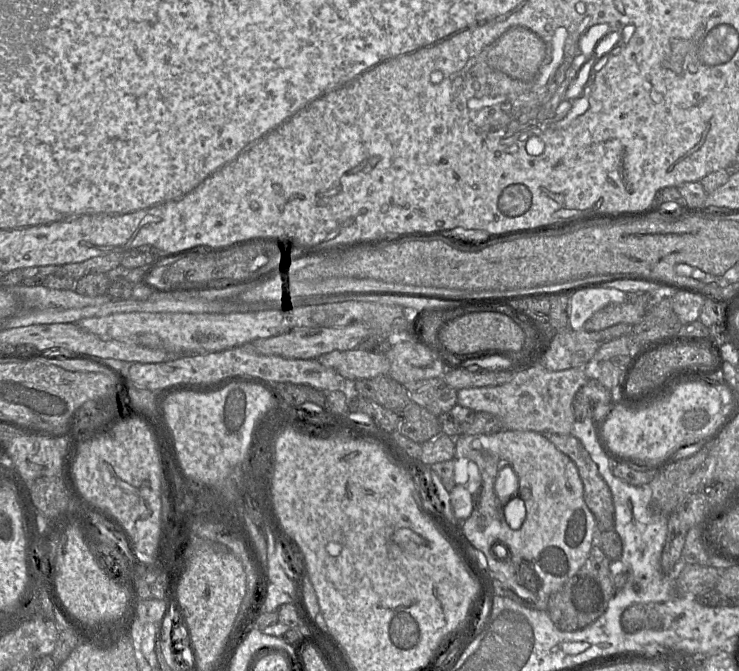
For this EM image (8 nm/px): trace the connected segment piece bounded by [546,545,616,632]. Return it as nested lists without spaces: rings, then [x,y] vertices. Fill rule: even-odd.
[[[593,545],[578,572],[549,596],[546,611],[558,629],[567,632],[580,630],[603,614],[616,592],[609,569],[610,562],[600,547]]]

